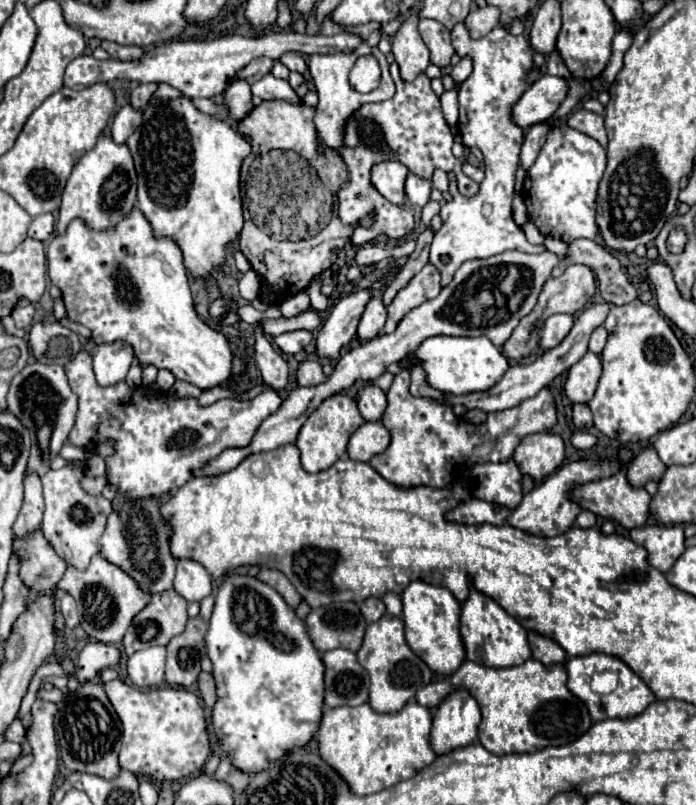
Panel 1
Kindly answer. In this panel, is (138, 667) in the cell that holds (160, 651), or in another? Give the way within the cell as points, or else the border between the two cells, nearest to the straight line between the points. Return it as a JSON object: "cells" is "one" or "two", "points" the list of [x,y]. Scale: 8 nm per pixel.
{"cells":"one","points":[[137,663]]}

